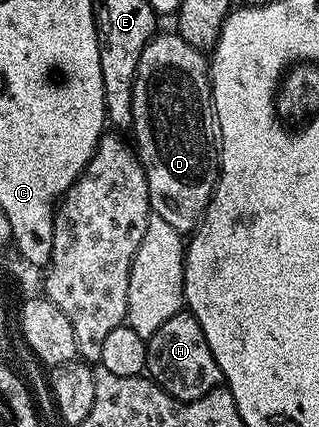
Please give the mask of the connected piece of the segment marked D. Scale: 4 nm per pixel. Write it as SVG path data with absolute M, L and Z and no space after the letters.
M175 32L157 33L148 41L146 48L142 48L134 80L130 133L136 137L134 149L146 176L151 213L162 216L162 220L166 220L166 224L170 224L175 230L195 230L216 190L216 180L220 172L218 127L212 108L209 59L201 51L186 44L186 40L182 40Z

